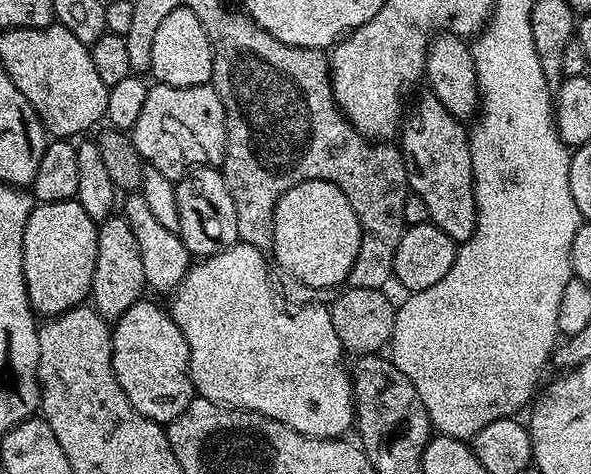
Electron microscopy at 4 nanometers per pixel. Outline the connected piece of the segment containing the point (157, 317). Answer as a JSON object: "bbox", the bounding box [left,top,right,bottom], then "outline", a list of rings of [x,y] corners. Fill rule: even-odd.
{"bbox":[111,299,197,425],"outline":[[[138,299],[132,307],[125,309],[120,319],[114,320],[111,368],[133,409],[154,423],[166,425],[185,413],[197,392],[191,383],[189,345],[181,329],[172,321],[166,306],[158,307],[149,299]]]}

